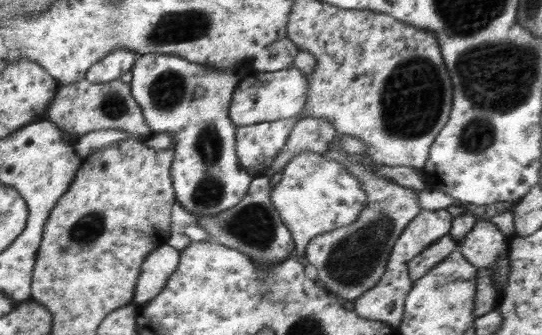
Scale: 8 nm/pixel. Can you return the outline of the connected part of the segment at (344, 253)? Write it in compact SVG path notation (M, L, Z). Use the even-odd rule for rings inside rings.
M328 150L323 153L329 160L339 162L357 177L367 195L366 206L349 226L324 232L312 238L304 252L305 264L316 269L317 282L326 292L340 300L354 301L367 290L371 290L385 272L391 249L403 229L420 213L418 192L420 190L401 187L379 177L373 172L375 162L366 154L349 154L343 150Z

